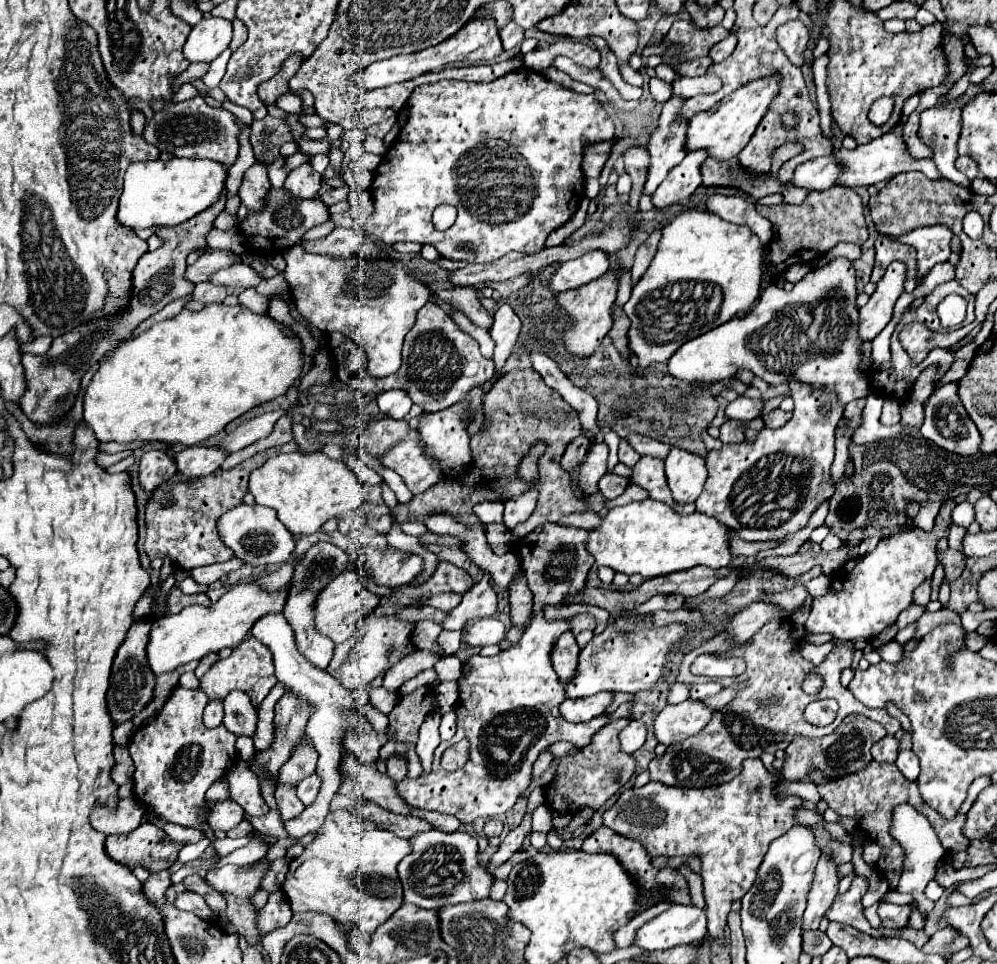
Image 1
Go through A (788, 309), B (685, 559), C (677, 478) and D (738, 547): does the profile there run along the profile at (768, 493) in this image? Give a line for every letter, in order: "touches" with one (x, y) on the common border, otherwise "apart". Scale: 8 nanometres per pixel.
A: touches (818, 388)
B: touches (714, 518)
C: touches (705, 481)
D: touches (753, 541)

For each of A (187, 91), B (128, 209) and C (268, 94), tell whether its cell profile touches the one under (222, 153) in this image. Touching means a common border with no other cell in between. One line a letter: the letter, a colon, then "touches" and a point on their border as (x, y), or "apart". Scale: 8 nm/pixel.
A: touches (185, 99)
B: touches (202, 158)
C: apart

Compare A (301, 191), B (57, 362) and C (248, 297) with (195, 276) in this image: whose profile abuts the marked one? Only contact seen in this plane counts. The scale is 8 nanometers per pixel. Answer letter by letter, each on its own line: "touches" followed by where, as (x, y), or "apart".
A: apart
B: touches (186, 278)
C: apart

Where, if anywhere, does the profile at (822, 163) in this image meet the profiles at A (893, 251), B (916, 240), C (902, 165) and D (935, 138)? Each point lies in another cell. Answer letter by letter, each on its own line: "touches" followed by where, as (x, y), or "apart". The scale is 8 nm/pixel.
A: apart
B: apart
C: touches (840, 167)
D: apart

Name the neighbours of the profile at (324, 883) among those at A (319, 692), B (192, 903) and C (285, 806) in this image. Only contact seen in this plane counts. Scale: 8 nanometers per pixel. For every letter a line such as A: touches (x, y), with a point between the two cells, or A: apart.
A: touches (322, 823)
B: apart
C: apart

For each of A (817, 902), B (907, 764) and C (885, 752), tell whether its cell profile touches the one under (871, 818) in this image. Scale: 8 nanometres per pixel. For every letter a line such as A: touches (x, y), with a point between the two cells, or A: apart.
A: apart
B: touches (902, 774)
C: touches (883, 761)

